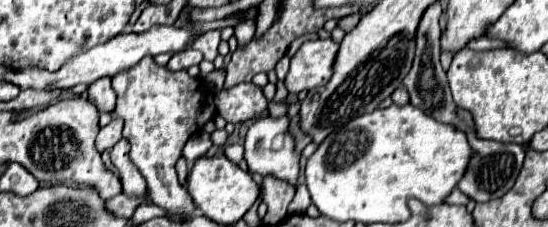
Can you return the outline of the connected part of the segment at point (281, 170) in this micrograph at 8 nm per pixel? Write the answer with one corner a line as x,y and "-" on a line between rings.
259,117
247,131
245,135
245,155
243,159
247,161
247,171
249,173
257,173
261,177
273,175
277,179
287,181
289,185
297,187
297,177
299,177
299,159
301,153
295,151
295,139
289,133
289,117

